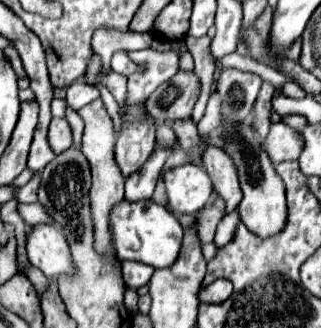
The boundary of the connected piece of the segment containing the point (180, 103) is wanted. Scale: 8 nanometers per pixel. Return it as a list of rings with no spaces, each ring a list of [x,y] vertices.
[[[179,71],[175,77],[165,81],[145,101],[145,111],[157,121],[173,123],[191,115],[191,109],[199,95],[199,81],[195,73]]]

